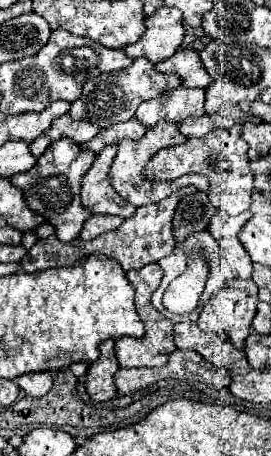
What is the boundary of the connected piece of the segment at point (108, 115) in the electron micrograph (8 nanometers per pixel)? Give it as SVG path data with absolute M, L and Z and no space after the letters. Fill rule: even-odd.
M140 57L134 59L134 63L122 71L114 71L114 73L102 73L100 77L88 81L82 87L82 95L70 103L70 111L68 115L72 119L82 119L82 121L90 121L94 125L98 125L100 129L108 129L112 125L124 123L128 119L134 117L136 107L152 97L160 97L164 91L176 89L180 85L180 77L176 75L162 75L154 69L154 65Z

